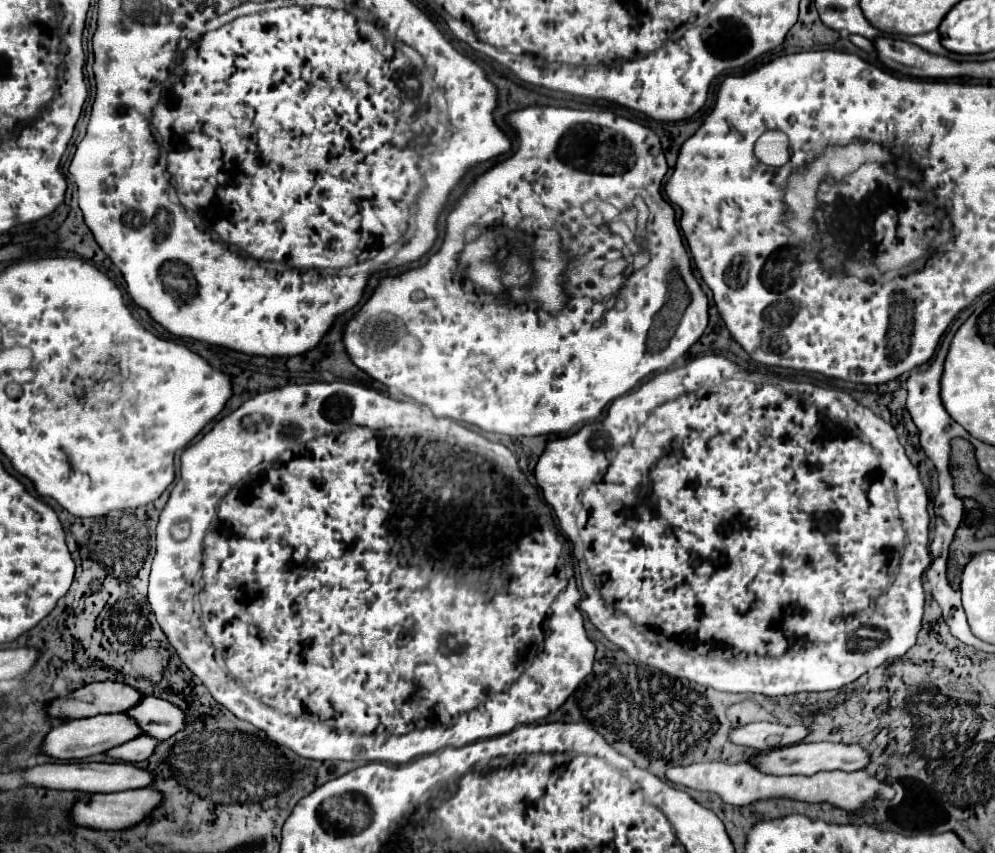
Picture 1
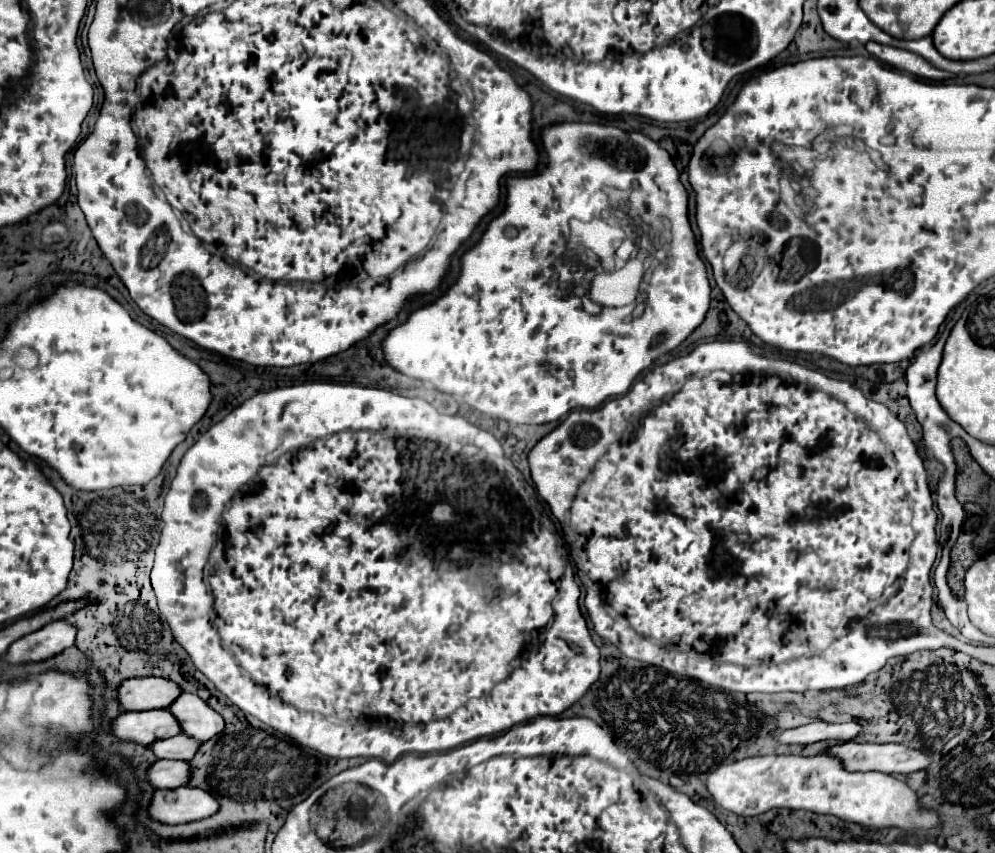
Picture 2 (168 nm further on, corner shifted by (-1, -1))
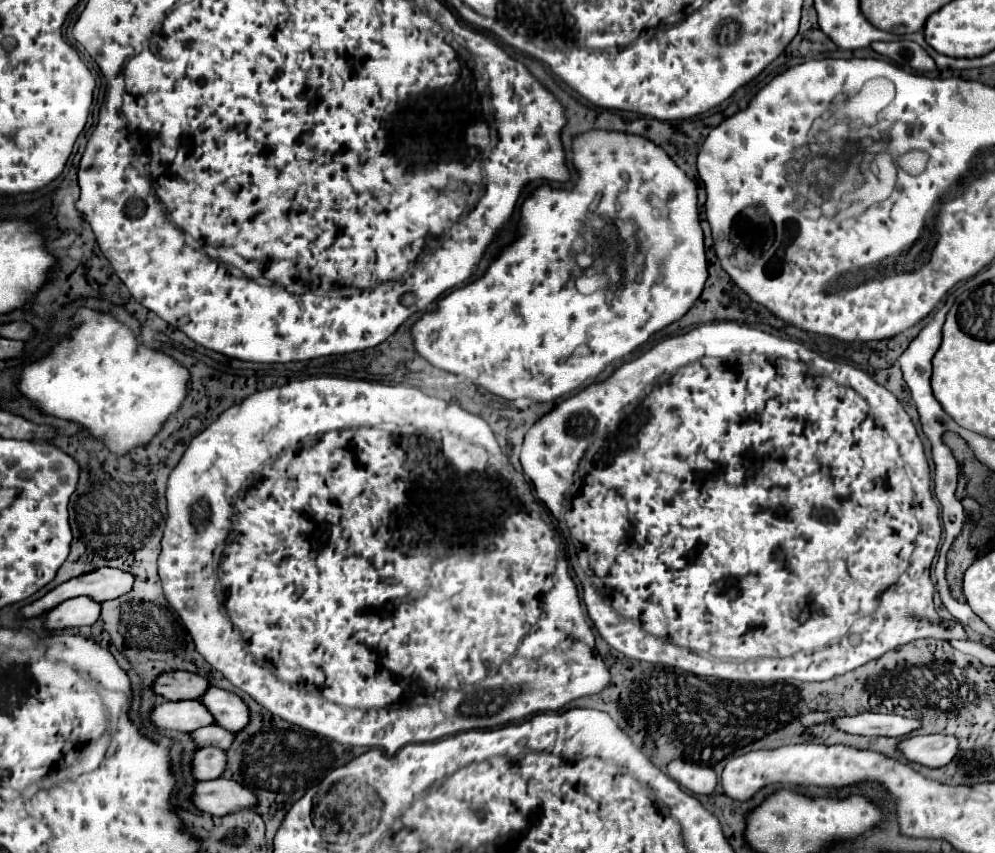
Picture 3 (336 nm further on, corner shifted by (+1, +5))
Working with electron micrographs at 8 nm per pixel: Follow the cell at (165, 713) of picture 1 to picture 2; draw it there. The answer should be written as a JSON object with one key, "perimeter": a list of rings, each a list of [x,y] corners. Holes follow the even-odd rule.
{"perimeter":[[[183,693],[169,709],[179,719],[183,733],[201,741],[207,741],[221,733],[225,725],[223,717],[193,693]]]}

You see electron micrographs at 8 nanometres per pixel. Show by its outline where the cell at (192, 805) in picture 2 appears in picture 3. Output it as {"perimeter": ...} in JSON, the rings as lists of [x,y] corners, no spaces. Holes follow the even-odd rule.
{"perimeter":[[[229,779],[199,781],[193,787],[191,803],[209,815],[227,815],[237,809],[253,807],[253,793],[239,783],[229,783]]]}

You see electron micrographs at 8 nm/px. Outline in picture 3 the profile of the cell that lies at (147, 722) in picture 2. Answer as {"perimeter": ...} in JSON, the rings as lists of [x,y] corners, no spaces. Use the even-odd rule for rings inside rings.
{"perimeter":[[[165,701],[153,707],[151,723],[159,729],[191,733],[199,727],[211,725],[213,717],[199,701]]]}

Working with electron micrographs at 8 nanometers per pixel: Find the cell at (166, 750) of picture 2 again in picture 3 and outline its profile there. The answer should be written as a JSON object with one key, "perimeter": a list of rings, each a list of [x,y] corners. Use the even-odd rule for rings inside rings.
{"perimeter":[[[207,725],[207,727],[201,727],[201,729],[193,731],[191,739],[199,747],[219,747],[219,749],[225,749],[225,747],[229,747],[229,743],[233,743],[233,733],[217,727],[217,725]]]}

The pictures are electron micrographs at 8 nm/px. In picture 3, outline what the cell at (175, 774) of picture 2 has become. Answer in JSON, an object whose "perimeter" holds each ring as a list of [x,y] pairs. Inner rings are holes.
{"perimeter":[[[207,747],[207,749],[195,751],[191,761],[191,773],[199,781],[217,779],[223,771],[223,765],[225,765],[225,753],[221,749]]]}

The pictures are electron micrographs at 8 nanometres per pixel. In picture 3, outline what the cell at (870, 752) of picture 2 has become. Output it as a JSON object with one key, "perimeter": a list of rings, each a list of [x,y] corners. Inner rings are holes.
{"perimeter":[[[917,735],[903,739],[897,749],[911,763],[925,767],[943,767],[957,753],[957,739],[951,735]]]}

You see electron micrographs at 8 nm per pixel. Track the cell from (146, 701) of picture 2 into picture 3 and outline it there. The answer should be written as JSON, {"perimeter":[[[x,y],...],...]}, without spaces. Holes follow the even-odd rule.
{"perimeter":[[[171,671],[161,673],[153,681],[153,693],[161,695],[167,701],[181,701],[181,699],[199,699],[199,697],[185,697],[185,695],[203,695],[207,689],[207,681],[199,675],[187,671]]]}

